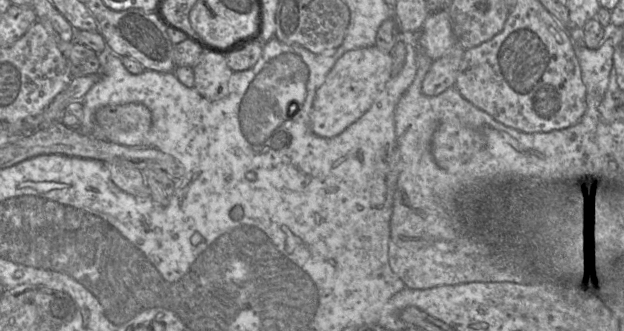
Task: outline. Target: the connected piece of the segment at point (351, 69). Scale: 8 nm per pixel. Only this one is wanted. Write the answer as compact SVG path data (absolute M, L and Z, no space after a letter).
M376 46L346 52L316 93L311 119L314 134L322 138L333 138L360 119L393 77L392 67L391 53L385 53Z

